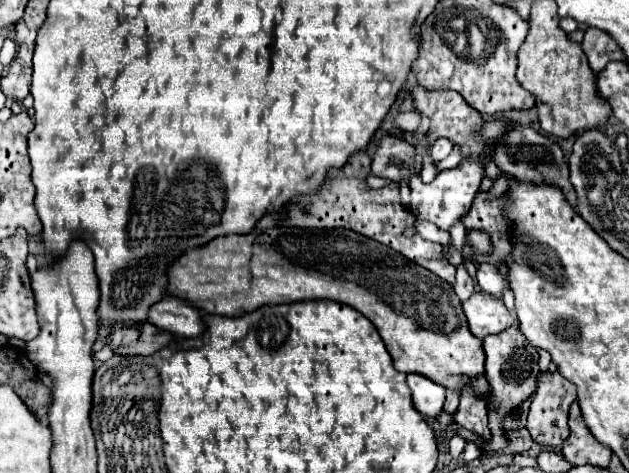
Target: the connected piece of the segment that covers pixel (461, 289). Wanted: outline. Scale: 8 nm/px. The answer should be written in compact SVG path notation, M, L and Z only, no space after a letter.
M458 265L456 269L458 269L458 273L456 273L456 283L454 283L454 293L458 295L460 301L466 301L476 291L474 289L474 281L468 275L468 271L466 271L464 265Z

